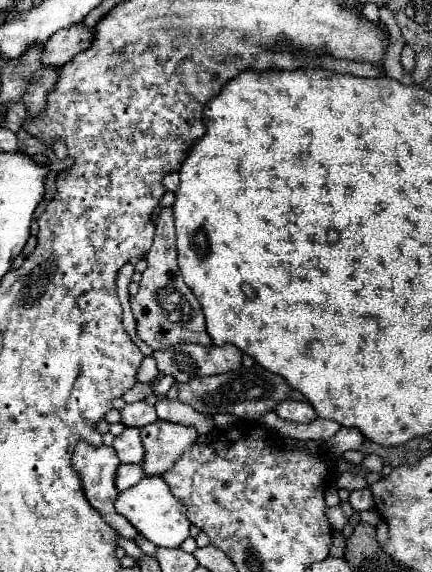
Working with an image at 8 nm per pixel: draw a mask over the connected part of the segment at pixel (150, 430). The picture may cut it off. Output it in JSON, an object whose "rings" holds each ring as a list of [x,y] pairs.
{"rings":[[[155,421],[141,429],[141,441],[145,447],[145,457],[141,461],[143,473],[147,477],[163,475],[175,459],[193,445],[197,431],[193,427]]]}

